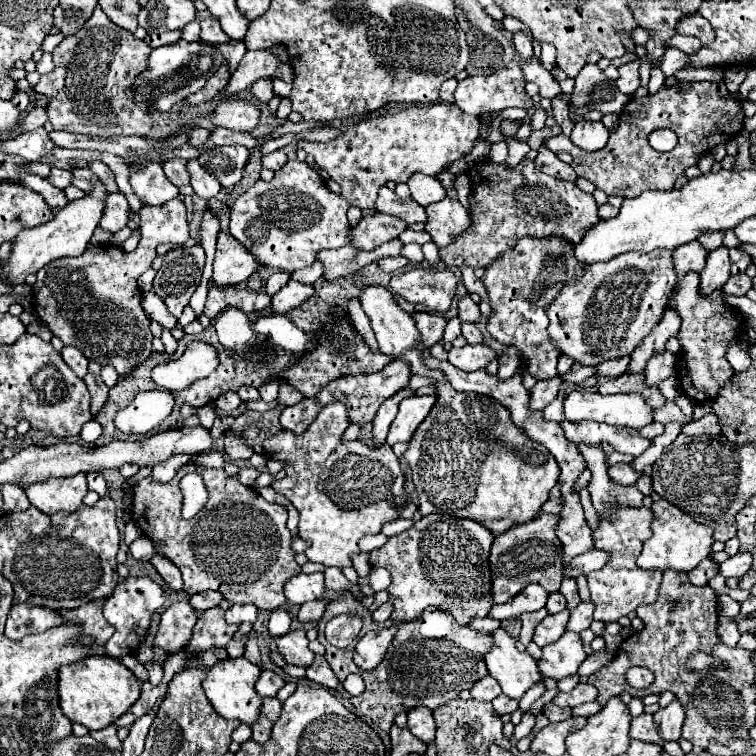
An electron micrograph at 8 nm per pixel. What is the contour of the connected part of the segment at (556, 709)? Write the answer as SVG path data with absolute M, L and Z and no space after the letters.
M550 702L543 707L543 714L549 718L549 722L551 723L560 722L573 716L571 708L561 708L553 702Z

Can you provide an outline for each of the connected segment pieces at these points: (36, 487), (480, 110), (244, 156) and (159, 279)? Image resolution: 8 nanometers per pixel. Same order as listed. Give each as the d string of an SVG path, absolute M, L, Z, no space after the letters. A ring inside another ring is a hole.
M85 474L73 478L51 478L25 486L25 494L31 506L43 514L55 514L59 510L75 512L87 494L87 480Z
M515 32L513 42L517 44L517 58L509 64L503 66L501 70L489 74L489 76L469 76L463 82L459 82L457 90L455 90L455 104L473 116L483 116L487 112L499 112L503 108L525 108L529 110L533 106L531 96L525 92L525 76L521 72L521 60L529 60L533 56L533 46L531 46L531 38L525 36L523 32Z
M217 146L207 150L199 164L213 176L221 186L233 186L241 180L243 168L249 160L249 148L245 146Z
M201 244L193 248L173 248L167 252L163 266L153 280L153 292L165 302L173 316L181 316L191 294L201 282L205 252Z

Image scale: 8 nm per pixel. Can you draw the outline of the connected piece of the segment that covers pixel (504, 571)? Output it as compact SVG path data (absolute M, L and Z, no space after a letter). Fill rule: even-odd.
M539 514L535 520L529 520L527 524L515 524L507 532L499 534L493 540L491 546L491 592L495 604L503 604L509 598L513 598L517 592L521 592L527 584L541 584L547 592L555 592L561 586L563 574L563 554L561 554L561 542L555 536L555 524L559 522L559 516L553 514Z

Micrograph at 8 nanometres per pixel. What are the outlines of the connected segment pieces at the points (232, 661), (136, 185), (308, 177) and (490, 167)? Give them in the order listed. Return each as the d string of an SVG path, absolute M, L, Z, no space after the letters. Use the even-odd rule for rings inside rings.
M243 656L219 660L215 666L211 666L207 670L207 676L203 680L205 696L209 698L211 706L215 708L215 712L219 716L237 718L251 726L259 718L259 706L261 706L261 696L255 692L255 680L259 678L259 674L261 674L261 670Z
M157 162L147 164L147 168L135 168L135 172L131 172L131 186L143 204L149 206L161 206L179 196L179 188L167 180L161 164Z
M289 160L281 170L275 172L271 182L255 182L247 192L243 192L235 204L231 206L231 222L229 234L237 238L253 256L267 268L281 268L287 272L295 272L299 268L311 266L315 262L317 252L329 248L341 248L351 242L349 236L349 220L347 220L349 204L341 194L333 194L327 190L323 178L311 170L305 162Z
M523 160L517 168L507 168L505 164L479 162L471 168L473 194L475 202L473 220L475 224L463 234L455 236L455 240L439 250L441 262L445 266L473 266L487 268L503 250L511 248L523 236L549 236L559 234L567 236L567 240L575 242L591 224L597 224L601 218L597 214L597 202L591 194L577 188L573 182L557 180L549 174L543 174L533 166L531 160ZM479 170L487 170L487 186L479 182Z

